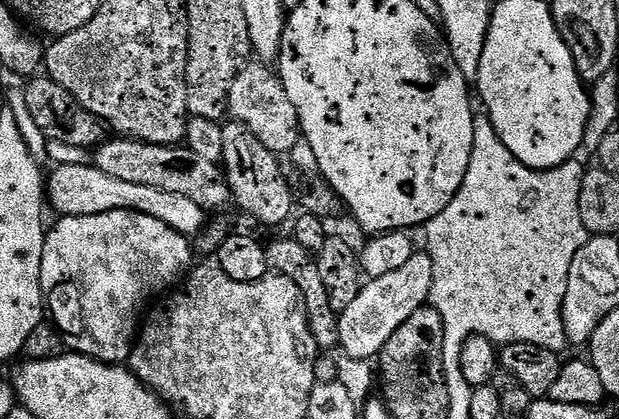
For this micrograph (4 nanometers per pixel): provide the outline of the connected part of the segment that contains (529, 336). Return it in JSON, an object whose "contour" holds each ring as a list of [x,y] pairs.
{"contour":[[[480,114],[476,116],[476,125],[474,126],[474,150],[470,154],[470,166],[466,170],[466,178],[462,182],[462,186],[458,190],[458,194],[454,194],[454,198],[446,206],[446,210],[442,210],[442,214],[438,214],[433,220],[428,221],[426,225],[426,231],[428,231],[428,245],[426,245],[426,251],[428,257],[432,259],[432,278],[430,281],[430,304],[431,307],[435,308],[436,313],[442,318],[444,323],[444,336],[464,336],[466,339],[470,339],[472,336],[484,336],[486,339],[491,340],[496,346],[505,345],[525,345],[529,348],[547,350],[551,353],[563,353],[563,348],[569,347],[568,335],[564,333],[564,323],[562,322],[562,306],[564,305],[564,299],[566,298],[566,286],[568,285],[568,279],[570,278],[570,266],[574,262],[574,258],[578,254],[578,250],[582,250],[584,243],[590,238],[590,232],[584,229],[584,220],[580,217],[580,187],[584,184],[584,168],[579,164],[579,159],[573,158],[560,168],[558,171],[558,176],[552,176],[551,178],[542,178],[538,180],[536,178],[527,177],[522,179],[516,174],[508,176],[506,170],[509,166],[512,166],[513,158],[512,155],[508,153],[503,143],[501,143],[498,138],[496,131],[494,130],[492,123],[487,118],[487,115]]]}

